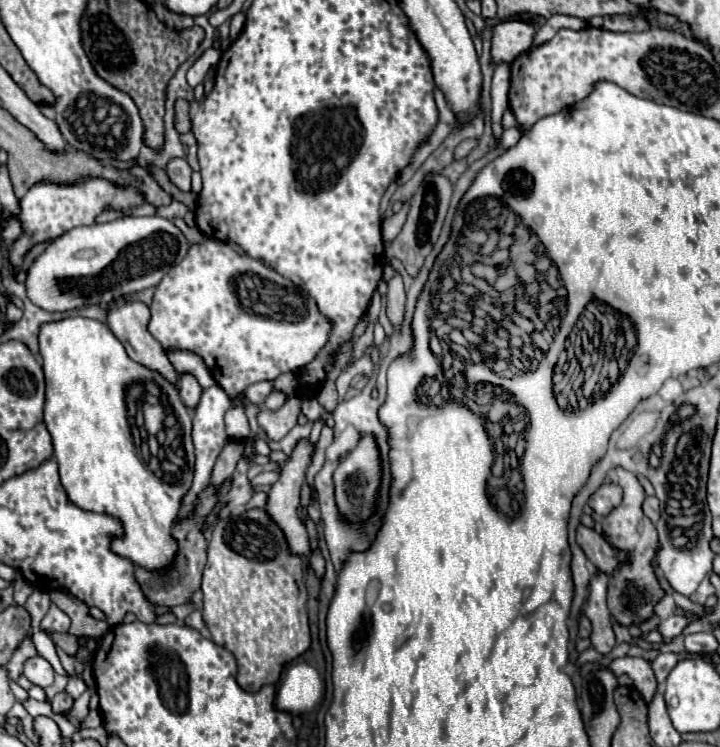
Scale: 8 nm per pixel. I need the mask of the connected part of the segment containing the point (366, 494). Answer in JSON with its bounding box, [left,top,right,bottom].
[335,436,381,520]

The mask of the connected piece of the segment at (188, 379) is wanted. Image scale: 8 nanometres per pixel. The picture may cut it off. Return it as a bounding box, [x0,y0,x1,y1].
[179,374,203,410]

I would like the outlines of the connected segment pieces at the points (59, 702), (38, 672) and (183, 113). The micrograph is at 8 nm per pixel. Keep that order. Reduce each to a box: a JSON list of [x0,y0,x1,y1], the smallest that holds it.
[[51,692,73,718],[25,656,55,688],[175,100,191,134]]

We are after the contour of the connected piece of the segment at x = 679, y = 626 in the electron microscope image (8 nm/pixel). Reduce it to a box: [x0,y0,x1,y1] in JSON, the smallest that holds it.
[657,614,689,638]

